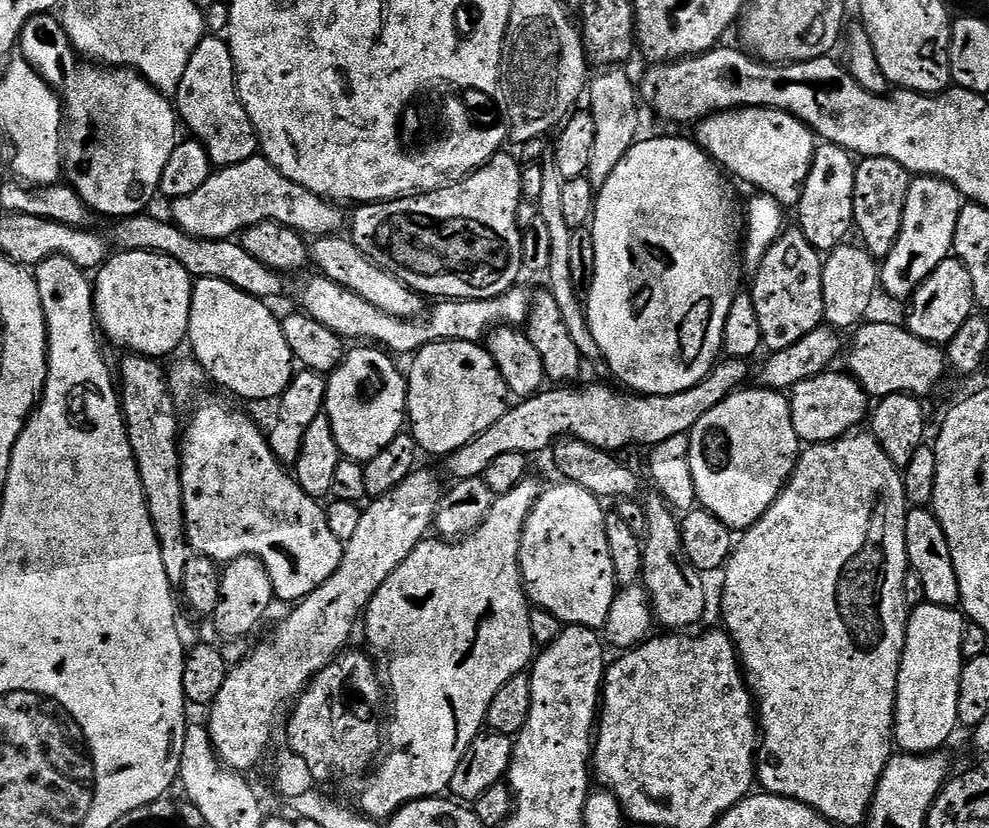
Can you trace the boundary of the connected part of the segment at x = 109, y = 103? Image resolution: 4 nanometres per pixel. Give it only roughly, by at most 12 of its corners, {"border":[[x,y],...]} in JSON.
{"border":[[55,15],[18,45],[64,75],[67,183],[124,218],[160,192],[178,109],[139,71],[83,64]]}

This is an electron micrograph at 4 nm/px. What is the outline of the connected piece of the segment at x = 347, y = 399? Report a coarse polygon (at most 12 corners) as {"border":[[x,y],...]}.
{"border":[[356,346],[331,377],[343,455],[367,462],[406,428],[408,381]]}

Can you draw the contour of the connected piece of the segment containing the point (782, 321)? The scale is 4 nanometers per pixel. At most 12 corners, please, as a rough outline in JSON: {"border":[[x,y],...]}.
{"border":[[789,227],[755,269],[752,308],[769,353],[824,318],[824,264]]}

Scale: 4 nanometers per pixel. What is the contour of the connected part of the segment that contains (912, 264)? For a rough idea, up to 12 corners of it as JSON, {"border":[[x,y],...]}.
{"border":[[917,175],[882,288],[911,297],[953,255],[966,200]]}

